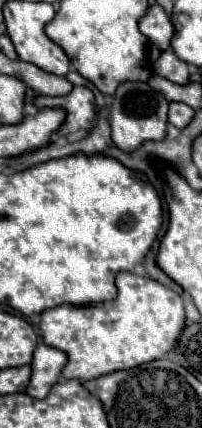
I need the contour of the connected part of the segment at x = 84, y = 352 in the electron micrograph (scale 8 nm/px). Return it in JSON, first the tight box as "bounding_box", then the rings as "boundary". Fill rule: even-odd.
{"bounding_box":[39,271,185,379],"boundary":[[[127,271],[115,275],[115,285],[119,293],[113,301],[89,307],[65,304],[41,313],[39,329],[43,343],[67,353],[67,365],[63,367],[65,379],[97,379],[101,375],[163,359],[173,349],[185,323],[185,309],[179,293],[149,277]]]}

